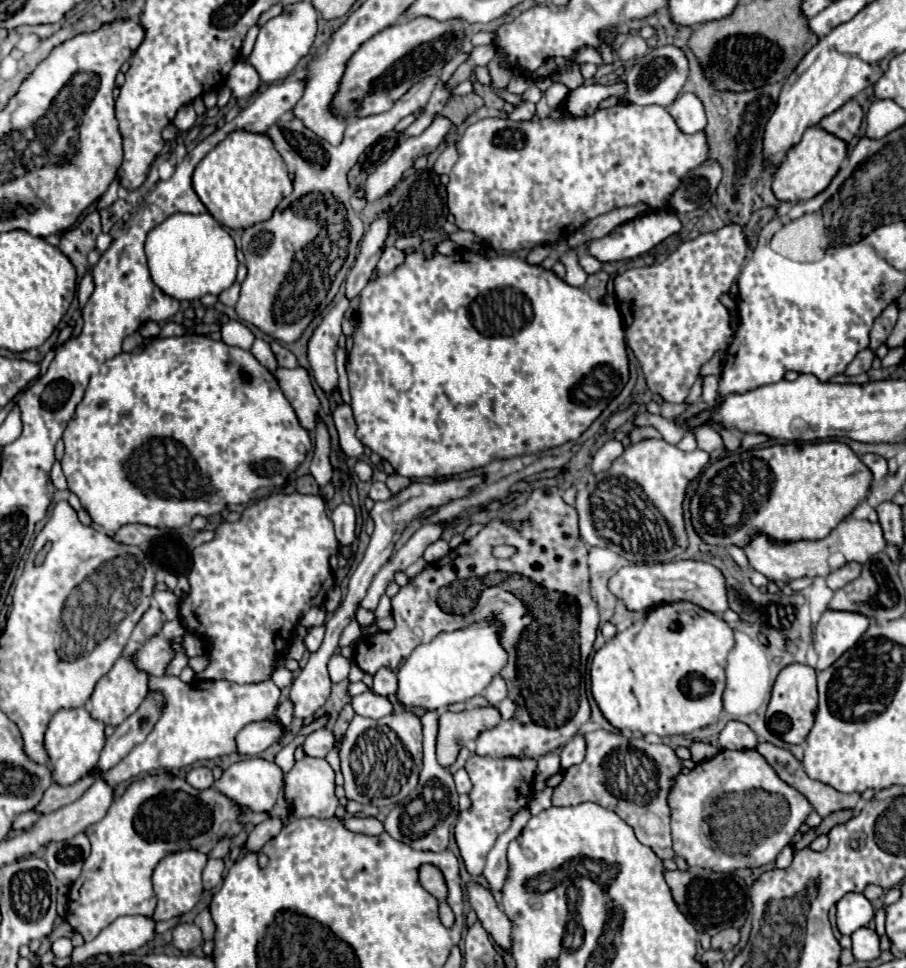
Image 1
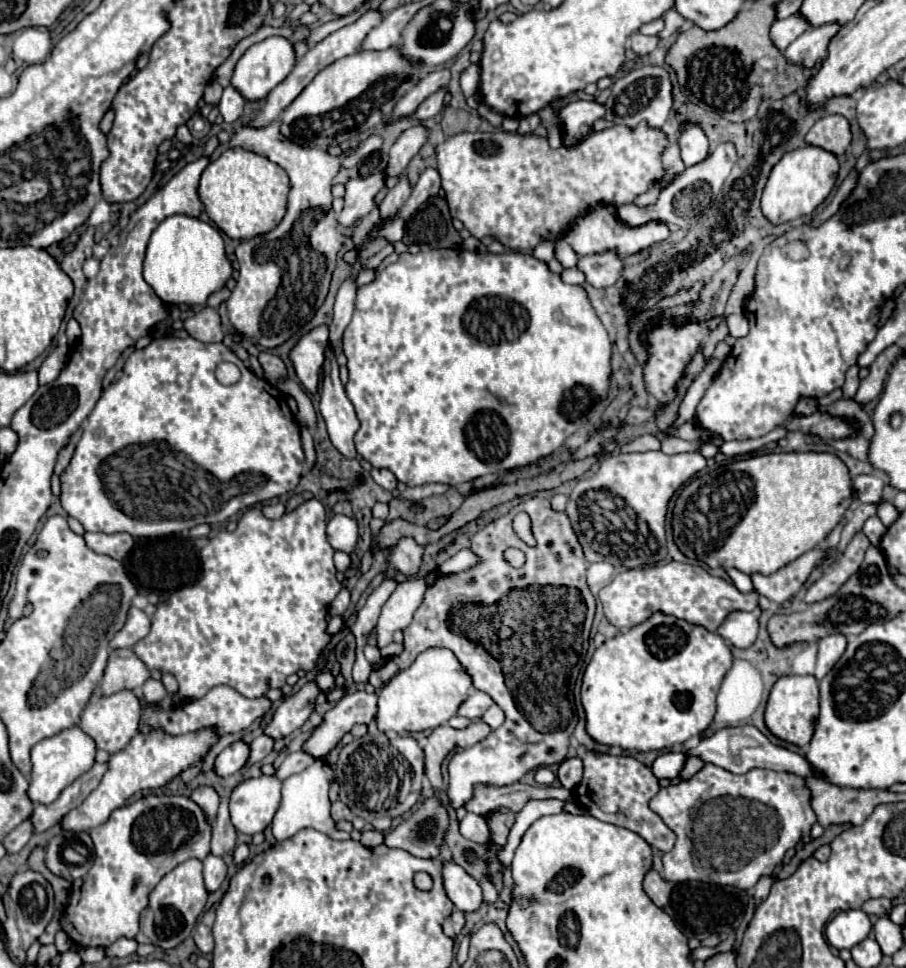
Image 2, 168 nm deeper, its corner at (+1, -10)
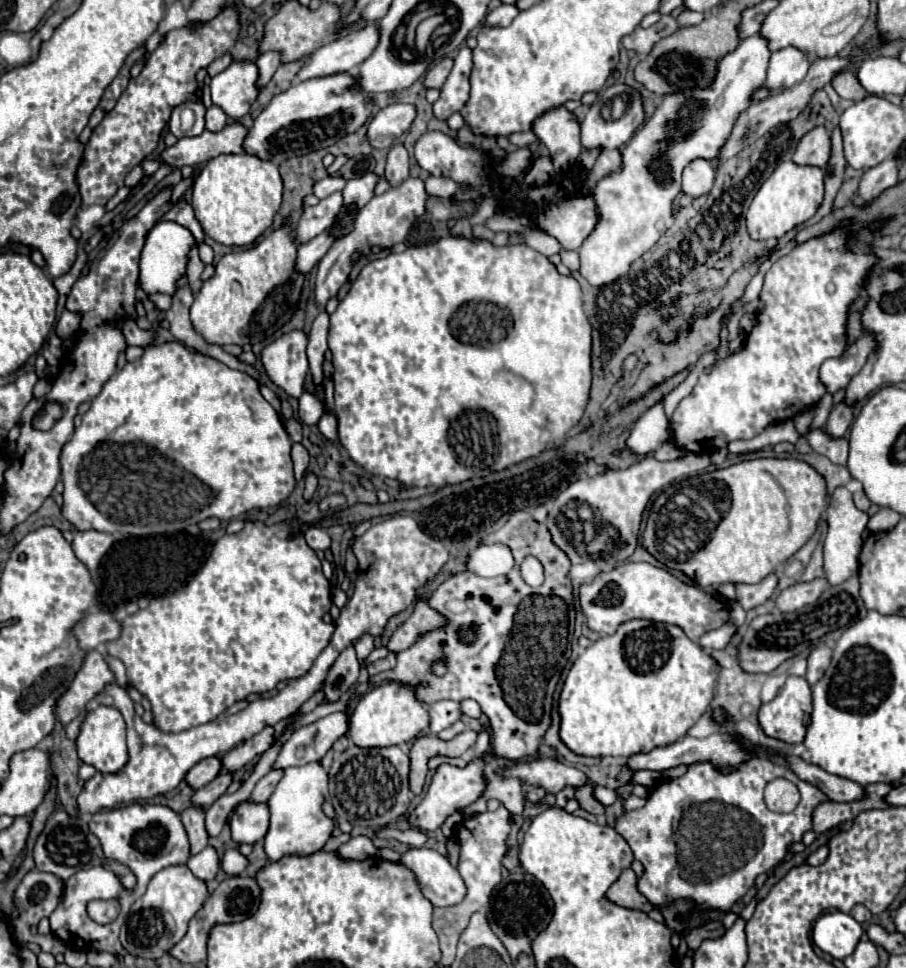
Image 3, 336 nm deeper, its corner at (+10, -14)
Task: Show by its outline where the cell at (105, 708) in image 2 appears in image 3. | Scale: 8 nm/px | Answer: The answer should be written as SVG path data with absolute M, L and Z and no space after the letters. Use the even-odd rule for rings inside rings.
M96 705L84 719L80 735L76 739L78 757L82 763L88 763L96 767L100 773L116 773L128 763L128 749L126 749L126 723L120 715L120 711L114 711L114 707Z

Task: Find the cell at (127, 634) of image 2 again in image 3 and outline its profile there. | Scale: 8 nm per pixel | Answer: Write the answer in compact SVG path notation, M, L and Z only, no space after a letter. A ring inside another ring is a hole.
M96 611L84 615L72 629L78 645L86 651L98 649L100 643L112 641L120 635L120 623L108 611Z

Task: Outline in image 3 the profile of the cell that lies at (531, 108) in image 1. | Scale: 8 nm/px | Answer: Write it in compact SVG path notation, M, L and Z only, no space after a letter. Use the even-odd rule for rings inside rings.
M526 131L526 133L512 133L508 139L510 139L510 143L512 143L512 145L516 145L516 147L528 147L528 145L532 145L532 143L536 143L536 141L538 141L538 137L534 135L534 131Z

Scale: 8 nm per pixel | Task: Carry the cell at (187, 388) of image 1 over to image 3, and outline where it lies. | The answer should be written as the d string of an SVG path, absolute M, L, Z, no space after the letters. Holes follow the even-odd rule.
M178 341L152 345L144 349L144 355L132 363L126 363L118 373L114 373L102 387L102 391L94 397L90 409L84 413L80 427L74 431L72 439L64 445L60 455L60 469L62 469L62 483L64 483L64 507L62 515L80 531L96 529L96 531L124 531L132 535L154 535L154 533L176 533L186 529L188 525L200 523L208 517L218 517L228 521L252 509L268 509L280 505L294 489L294 473L292 473L292 459L290 459L292 441L278 419L274 407L262 397L258 381L248 375L246 371L230 369L228 365L202 355Z

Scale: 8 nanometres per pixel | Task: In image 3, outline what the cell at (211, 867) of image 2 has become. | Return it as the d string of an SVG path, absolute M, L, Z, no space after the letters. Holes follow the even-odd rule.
M204 847L198 855L188 859L188 869L202 881L212 881L220 869L220 857L214 847Z

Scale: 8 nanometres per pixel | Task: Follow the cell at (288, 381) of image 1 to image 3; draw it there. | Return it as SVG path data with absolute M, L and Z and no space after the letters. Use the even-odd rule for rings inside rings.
M294 443L294 445L292 445L292 461L294 461L296 481L300 481L300 479L304 477L306 467L308 467L308 451L306 451L300 443Z

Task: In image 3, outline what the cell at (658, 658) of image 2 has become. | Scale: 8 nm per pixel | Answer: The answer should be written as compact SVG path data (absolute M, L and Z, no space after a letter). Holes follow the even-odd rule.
M632 619L616 633L600 637L572 663L558 699L560 741L576 755L630 757L678 741L710 707L718 663L690 641L680 627Z

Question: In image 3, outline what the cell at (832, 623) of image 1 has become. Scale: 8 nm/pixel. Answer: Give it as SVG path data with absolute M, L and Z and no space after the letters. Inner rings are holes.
M826 645L816 647L810 653L810 657L808 657L808 675L806 675L806 679L808 679L810 685L814 685L816 681L820 681L820 677L826 671L826 667L830 665L830 659L832 659L832 649L826 647Z

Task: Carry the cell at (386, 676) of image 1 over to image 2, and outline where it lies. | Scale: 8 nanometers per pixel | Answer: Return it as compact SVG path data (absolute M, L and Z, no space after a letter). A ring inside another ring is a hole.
M355 691L343 695L343 699L325 713L325 721L313 731L309 741L303 745L303 751L311 753L313 757L327 755L337 741L347 733L355 723L373 725L375 733L375 717L377 717L377 693Z

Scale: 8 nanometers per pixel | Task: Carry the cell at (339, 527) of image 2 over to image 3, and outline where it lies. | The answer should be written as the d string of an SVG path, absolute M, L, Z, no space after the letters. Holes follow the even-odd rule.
M308 527L304 531L304 539L314 551L318 551L318 549L326 551L330 547L330 535L326 533L326 529L320 529L320 527Z

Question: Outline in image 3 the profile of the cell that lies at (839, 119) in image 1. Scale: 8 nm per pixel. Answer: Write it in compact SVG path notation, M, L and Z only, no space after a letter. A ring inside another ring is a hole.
M814 127L814 131L806 133L798 143L792 161L798 165L814 165L824 169L830 159L830 135L824 127Z

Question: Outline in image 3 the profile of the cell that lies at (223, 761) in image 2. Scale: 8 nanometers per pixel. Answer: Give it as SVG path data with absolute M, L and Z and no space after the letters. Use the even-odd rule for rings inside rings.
M216 757L202 759L202 761L198 761L198 763L186 773L184 779L186 779L186 783L188 783L192 789L200 789L200 787L204 787L206 783L210 783L212 779L216 779L218 767L220 767L220 759L216 759Z

